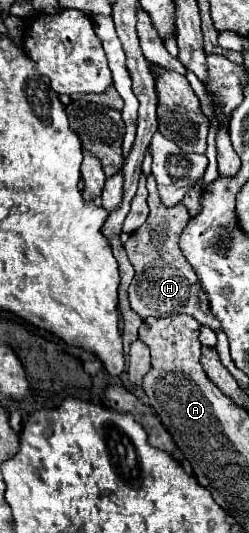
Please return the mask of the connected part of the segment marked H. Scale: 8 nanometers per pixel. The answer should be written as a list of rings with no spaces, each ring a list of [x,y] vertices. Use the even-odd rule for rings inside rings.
[[[148,176],[148,208],[150,214],[146,222],[130,234],[130,240],[124,244],[124,250],[134,266],[134,280],[128,288],[128,298],[130,298],[130,308],[140,316],[172,316],[172,314],[190,314],[194,316],[202,326],[220,332],[220,320],[212,314],[210,302],[206,292],[200,286],[200,280],[196,272],[192,270],[190,262],[180,250],[180,234],[184,226],[188,224],[190,216],[184,204],[176,204],[172,208],[164,206],[160,202],[158,190],[156,190],[156,180]]]

